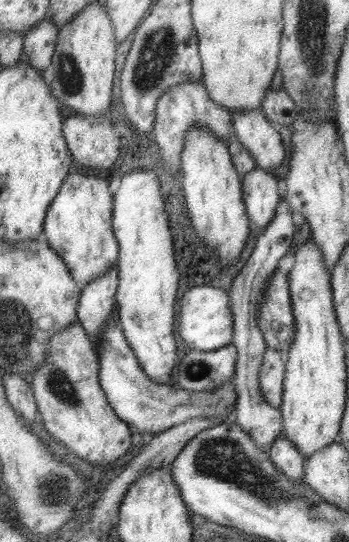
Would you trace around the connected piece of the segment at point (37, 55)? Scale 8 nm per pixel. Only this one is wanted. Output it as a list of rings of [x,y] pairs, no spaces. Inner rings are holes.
[[[50,16],[41,20],[37,26],[31,26],[24,36],[23,60],[29,62],[39,72],[45,72],[55,54],[58,30]]]

